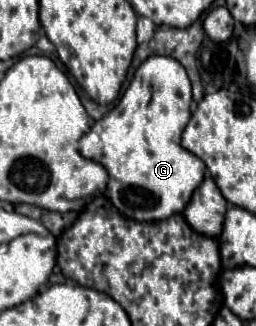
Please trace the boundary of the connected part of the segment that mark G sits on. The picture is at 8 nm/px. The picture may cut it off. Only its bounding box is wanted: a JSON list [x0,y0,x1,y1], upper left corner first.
[79,55,205,221]

